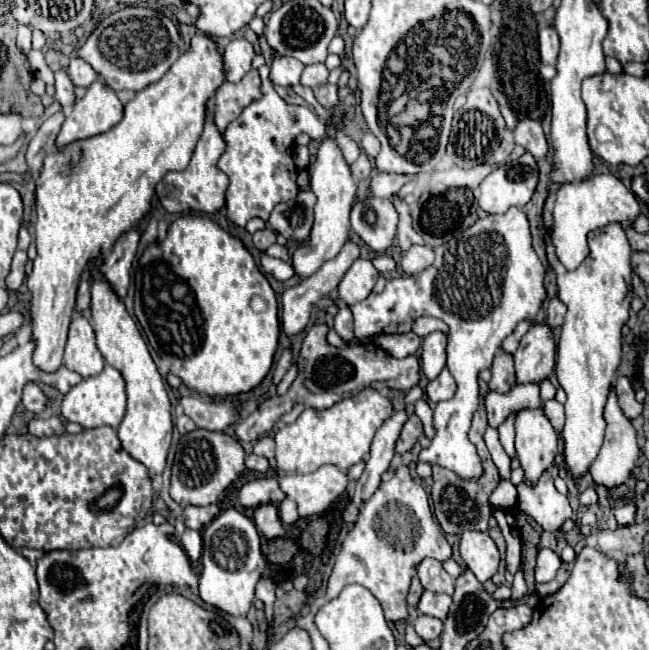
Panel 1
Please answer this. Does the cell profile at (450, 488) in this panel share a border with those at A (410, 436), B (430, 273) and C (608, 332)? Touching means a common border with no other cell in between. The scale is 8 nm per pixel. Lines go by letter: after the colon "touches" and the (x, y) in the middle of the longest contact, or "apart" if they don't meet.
A: apart
B: touches (476, 451)
C: apart

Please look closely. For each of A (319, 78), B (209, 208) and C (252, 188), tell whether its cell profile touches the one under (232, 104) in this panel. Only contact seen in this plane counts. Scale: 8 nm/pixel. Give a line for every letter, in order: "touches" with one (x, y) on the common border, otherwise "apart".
A: apart
B: touches (213, 121)
C: touches (249, 104)

